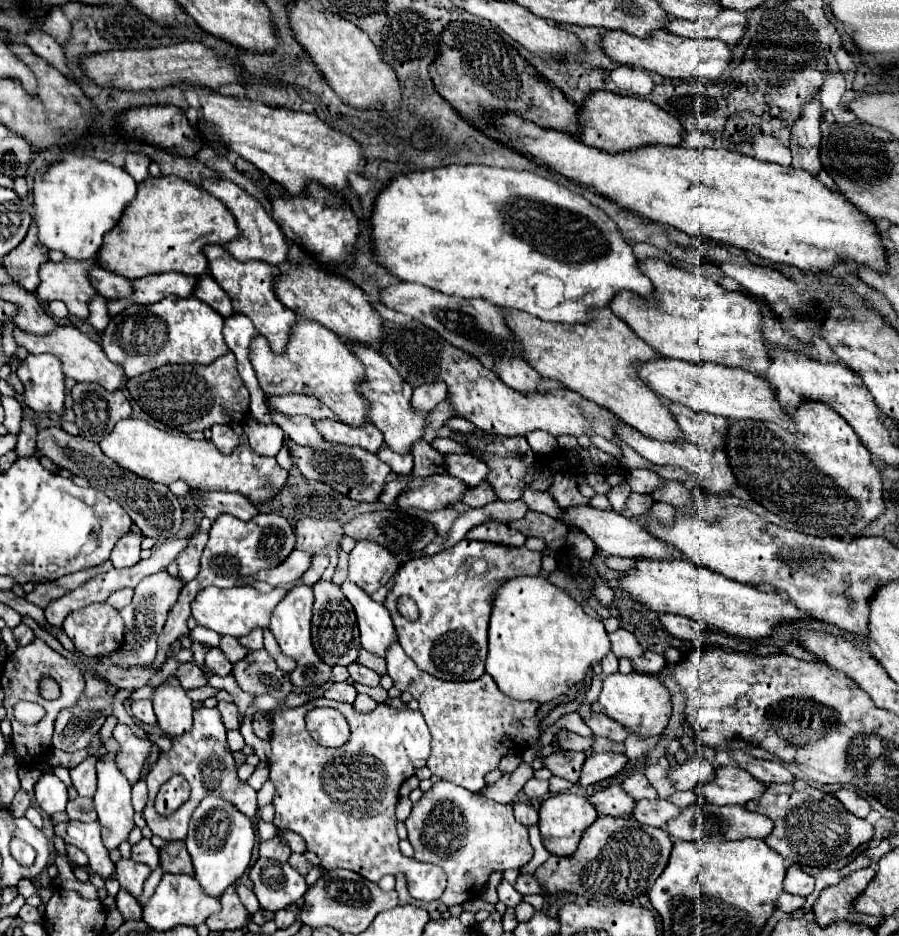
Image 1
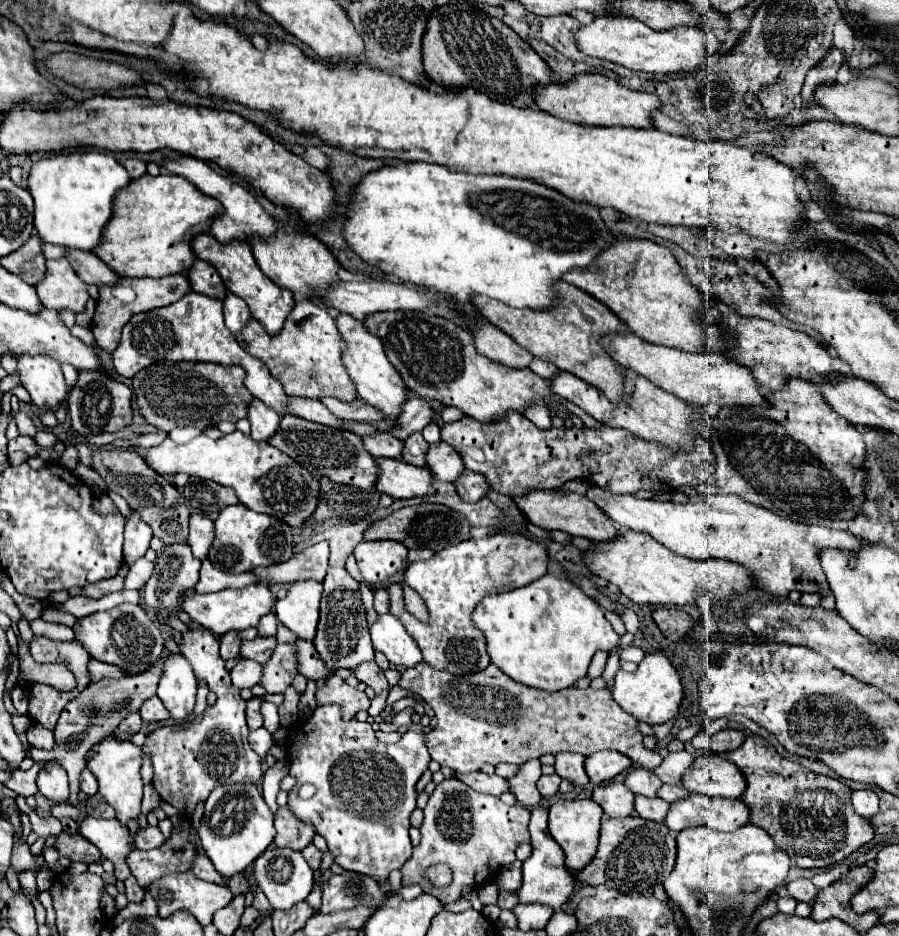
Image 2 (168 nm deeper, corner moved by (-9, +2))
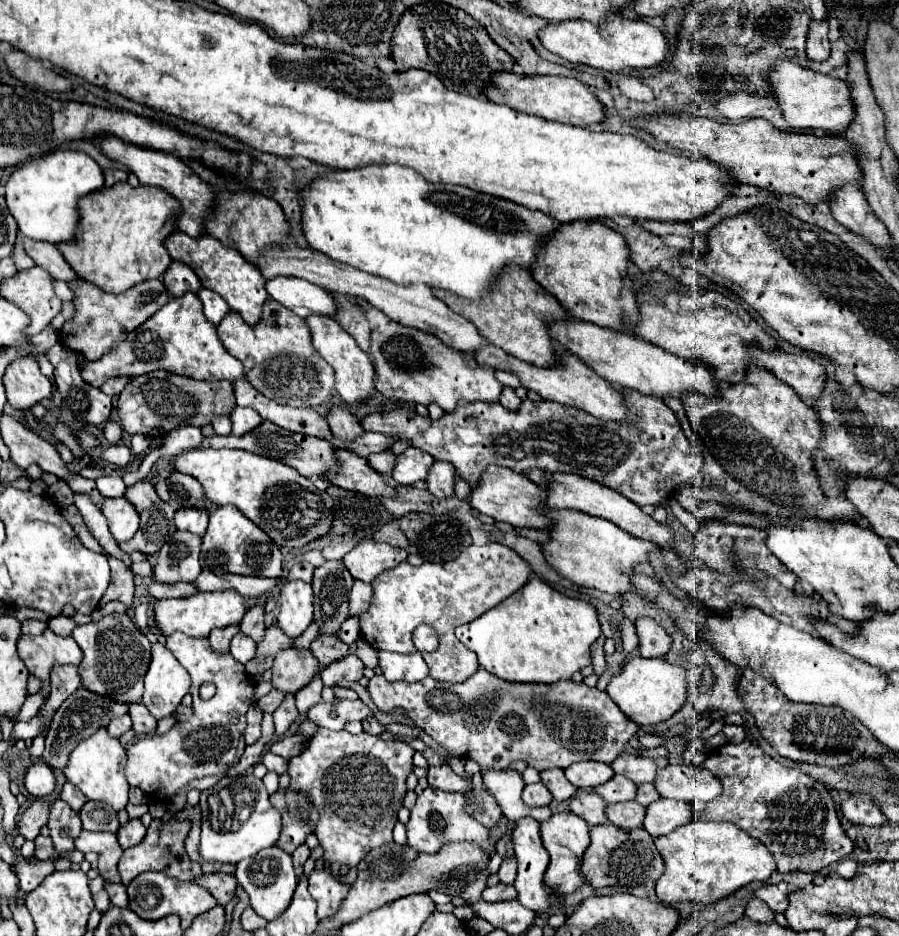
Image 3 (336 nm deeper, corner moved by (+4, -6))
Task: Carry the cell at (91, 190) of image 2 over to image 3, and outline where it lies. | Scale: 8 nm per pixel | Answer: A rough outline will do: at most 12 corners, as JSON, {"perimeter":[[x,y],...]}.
{"perimeter":[[88,154],[24,162],[6,204],[26,238],[72,242],[78,200],[104,188]]}

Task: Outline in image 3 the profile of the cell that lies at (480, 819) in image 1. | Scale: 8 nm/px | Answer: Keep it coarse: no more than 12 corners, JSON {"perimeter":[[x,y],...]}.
{"perimeter":[[428,786],[406,828],[408,846],[438,854],[470,842],[492,858],[492,830],[462,794]]}

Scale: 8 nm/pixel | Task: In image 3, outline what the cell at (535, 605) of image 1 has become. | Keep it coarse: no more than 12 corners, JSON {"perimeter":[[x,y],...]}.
{"perimeter":[[532,576],[456,628],[508,682],[572,680],[600,636],[590,602]]}

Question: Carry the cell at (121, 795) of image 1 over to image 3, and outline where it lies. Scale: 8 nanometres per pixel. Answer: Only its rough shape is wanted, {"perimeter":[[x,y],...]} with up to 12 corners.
{"perimeter":[[104,728],[64,774],[88,800],[128,804],[126,750]]}

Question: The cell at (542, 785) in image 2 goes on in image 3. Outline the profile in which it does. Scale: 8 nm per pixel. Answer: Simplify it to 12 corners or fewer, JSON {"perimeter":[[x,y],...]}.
{"perimeter":[[542,782],[526,784],[522,800],[528,806],[548,806],[552,794]]}

